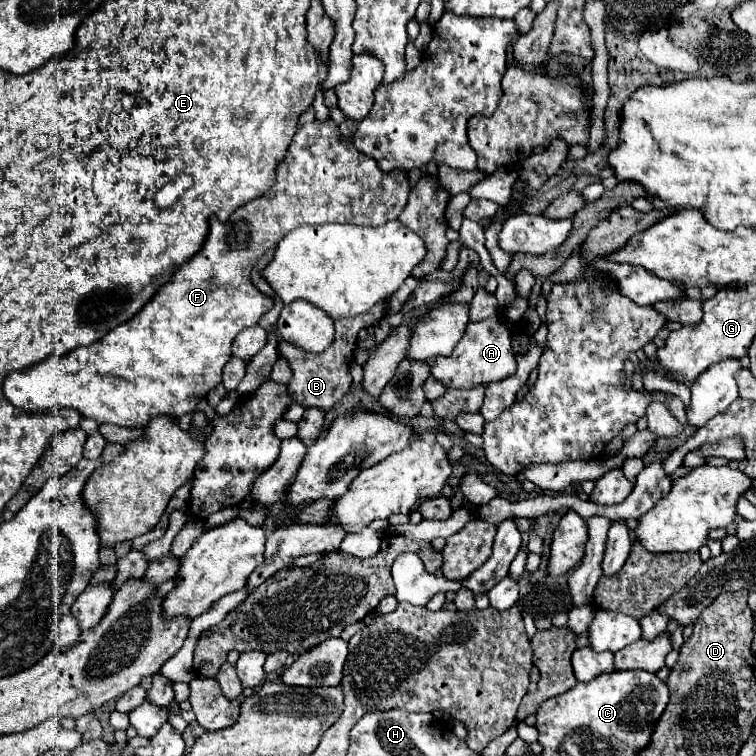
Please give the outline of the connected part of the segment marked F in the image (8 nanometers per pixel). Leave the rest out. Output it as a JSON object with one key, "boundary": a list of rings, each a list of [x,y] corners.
{"boundary":[[[330,117],[326,121],[302,125],[294,135],[286,157],[276,165],[274,185],[260,197],[240,205],[226,223],[210,217],[210,231],[202,249],[182,263],[170,275],[168,283],[156,289],[140,313],[120,327],[114,327],[108,335],[88,347],[78,347],[68,355],[48,357],[40,365],[10,373],[4,379],[4,395],[12,405],[24,411],[36,413],[48,409],[76,409],[82,417],[90,417],[98,425],[114,423],[128,429],[140,429],[160,413],[176,417],[188,415],[196,409],[200,399],[204,399],[208,391],[222,381],[222,367],[232,357],[230,349],[234,337],[242,329],[256,325],[264,313],[274,307],[274,299],[258,291],[250,279],[256,261],[268,249],[274,249],[286,233],[300,225],[384,225],[388,221],[396,221],[408,201],[408,193],[410,181],[404,169],[380,173],[376,161],[360,153],[352,145],[352,137],[344,135]]]}

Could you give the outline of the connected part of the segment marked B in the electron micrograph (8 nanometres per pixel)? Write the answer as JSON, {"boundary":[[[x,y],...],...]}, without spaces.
{"boundary":[[[344,317],[340,321],[336,321],[336,337],[334,343],[320,355],[314,353],[304,353],[304,349],[296,349],[294,345],[288,345],[288,341],[280,341],[278,343],[278,355],[286,357],[294,377],[288,383],[288,391],[290,395],[294,395],[296,403],[304,405],[304,407],[320,407],[324,411],[332,409],[332,405],[336,401],[340,401],[350,385],[352,385],[352,375],[348,371],[350,361],[354,359],[354,351],[356,351],[356,339],[358,339],[358,331],[364,329],[360,325],[364,325],[366,321],[358,319],[358,317]]]}

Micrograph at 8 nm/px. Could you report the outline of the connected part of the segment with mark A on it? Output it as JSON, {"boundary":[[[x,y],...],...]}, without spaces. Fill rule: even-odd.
{"boundary":[[[500,319],[470,321],[462,339],[450,357],[436,357],[432,365],[432,375],[444,385],[454,389],[472,389],[476,385],[490,385],[502,381],[516,373],[516,359],[512,349],[510,331]]]}

